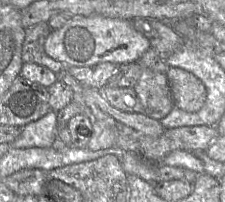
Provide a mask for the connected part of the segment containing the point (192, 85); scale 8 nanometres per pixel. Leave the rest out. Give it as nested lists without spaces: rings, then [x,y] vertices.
[[[169,67],[166,75],[174,107],[188,113],[199,111],[206,101],[206,87],[202,81],[192,73],[176,67]]]

